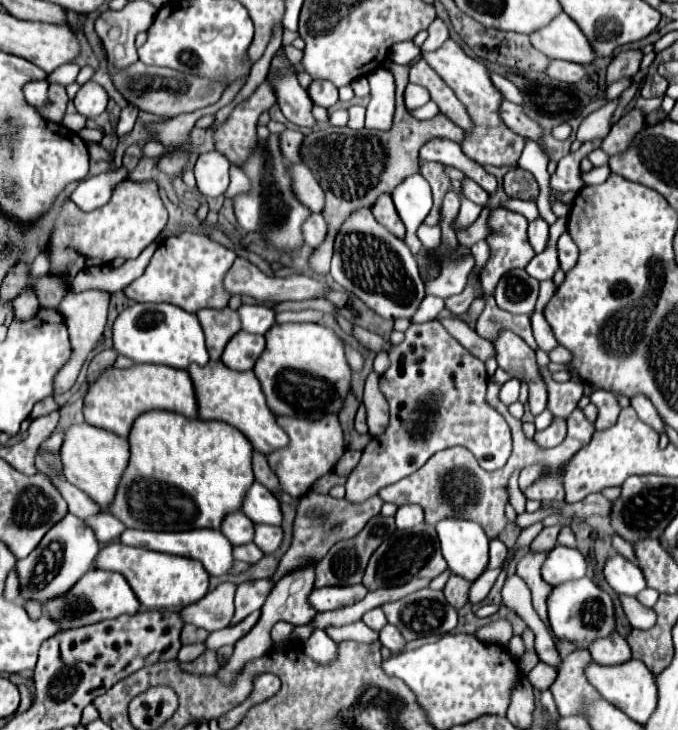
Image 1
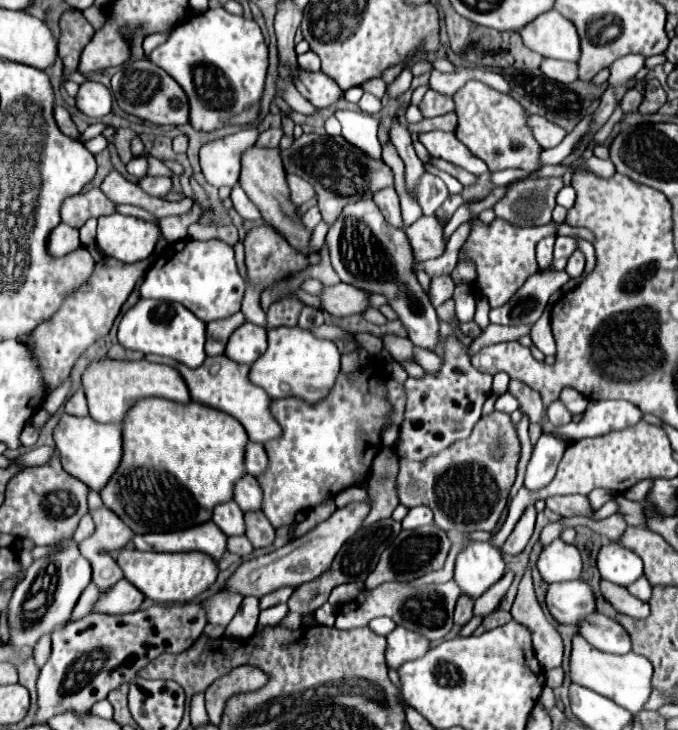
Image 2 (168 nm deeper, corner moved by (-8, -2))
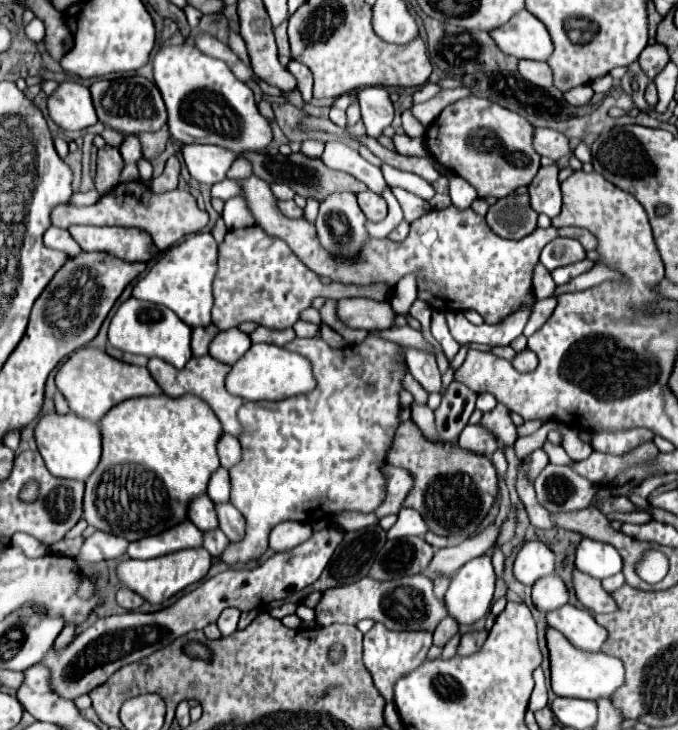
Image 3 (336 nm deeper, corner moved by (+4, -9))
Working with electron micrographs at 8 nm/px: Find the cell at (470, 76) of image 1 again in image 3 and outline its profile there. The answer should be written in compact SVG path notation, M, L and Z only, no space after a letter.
M462 98L440 112L426 128L424 140L430 156L474 186L478 198L504 198L520 186L528 186L540 168L540 156L532 148L534 126L486 98Z

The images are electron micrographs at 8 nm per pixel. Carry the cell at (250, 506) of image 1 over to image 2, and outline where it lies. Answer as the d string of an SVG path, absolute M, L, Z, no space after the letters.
M244 475L238 483L236 483L236 493L234 493L234 501L240 505L242 511L262 511L262 491L260 491L260 483L256 481L256 477L252 475Z

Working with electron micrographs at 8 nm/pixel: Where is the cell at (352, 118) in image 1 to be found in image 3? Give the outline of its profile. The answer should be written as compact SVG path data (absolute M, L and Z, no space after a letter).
M330 140L326 142L326 150L322 154L322 162L332 168L332 170L342 170L352 174L354 178L358 178L360 182L364 182L372 192L382 194L386 180L380 172L380 168L372 166L370 162L366 162L354 146L342 142L342 140Z

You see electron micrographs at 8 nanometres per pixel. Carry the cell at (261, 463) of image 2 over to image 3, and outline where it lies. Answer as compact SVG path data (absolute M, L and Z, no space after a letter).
M222 432L220 442L218 442L218 458L220 458L220 466L224 466L226 470L230 470L236 462L240 462L240 442L236 436Z

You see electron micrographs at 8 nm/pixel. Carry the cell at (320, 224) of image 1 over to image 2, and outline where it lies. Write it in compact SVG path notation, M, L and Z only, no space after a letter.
M316 207L308 209L308 211L306 211L306 215L302 217L302 223L304 223L304 227L306 227L310 233L314 231L314 227L316 227L320 221L322 221L322 217L320 217L320 211L318 211Z

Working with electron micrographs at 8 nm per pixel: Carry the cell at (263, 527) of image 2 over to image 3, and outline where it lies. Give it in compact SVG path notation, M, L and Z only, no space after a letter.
M216 504L216 516L220 522L220 530L228 536L228 540L238 542L244 538L246 520L232 504Z

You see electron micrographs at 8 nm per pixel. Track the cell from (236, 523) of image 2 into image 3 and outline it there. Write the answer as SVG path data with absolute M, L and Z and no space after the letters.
M202 494L202 498L192 498L192 506L188 506L188 520L194 520L202 532L218 528L214 504L206 494Z

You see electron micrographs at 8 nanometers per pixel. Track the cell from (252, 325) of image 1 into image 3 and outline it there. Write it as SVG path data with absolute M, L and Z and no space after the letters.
M248 226L240 230L228 230L224 242L218 246L218 272L212 284L214 306L212 324L220 330L238 326L242 322L256 322L266 328L290 328L300 314L312 306L316 296L324 298L346 298L346 296L368 296L374 300L390 300L392 290L386 286L342 286L322 284L320 278L306 268L300 258L280 238L268 236L260 226Z

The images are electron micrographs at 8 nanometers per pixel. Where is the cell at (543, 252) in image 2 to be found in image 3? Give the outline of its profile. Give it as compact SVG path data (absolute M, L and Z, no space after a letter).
M538 264L534 268L534 296L538 300L544 300L544 298L554 296L554 290L556 290L556 284L554 284L550 272L542 264Z

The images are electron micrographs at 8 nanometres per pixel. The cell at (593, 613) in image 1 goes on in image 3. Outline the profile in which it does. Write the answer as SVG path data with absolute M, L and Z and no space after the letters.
M550 574L548 578L540 578L540 582L534 582L532 586L532 602L540 612L556 610L568 602L568 590L560 576Z

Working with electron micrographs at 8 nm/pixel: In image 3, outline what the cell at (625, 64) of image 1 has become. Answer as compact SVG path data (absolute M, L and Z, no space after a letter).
M542 166L536 178L528 186L530 206L538 214L546 214L550 218L560 214L562 194L558 182L558 166Z

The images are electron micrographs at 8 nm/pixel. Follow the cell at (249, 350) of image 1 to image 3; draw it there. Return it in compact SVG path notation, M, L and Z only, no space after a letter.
M230 328L220 332L210 346L210 356L224 362L224 364L234 364L236 360L240 360L248 348L252 346L250 336L240 332L238 328Z

